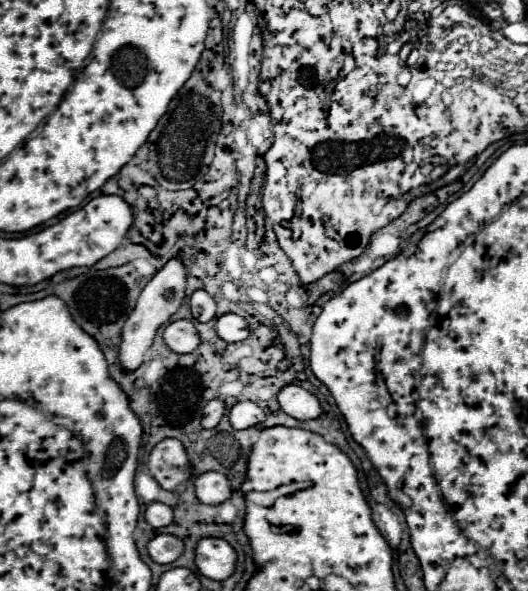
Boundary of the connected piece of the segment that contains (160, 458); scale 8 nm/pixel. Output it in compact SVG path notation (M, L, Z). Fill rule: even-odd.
M161 440L149 454L149 470L165 490L175 490L191 478L189 456L179 440Z

